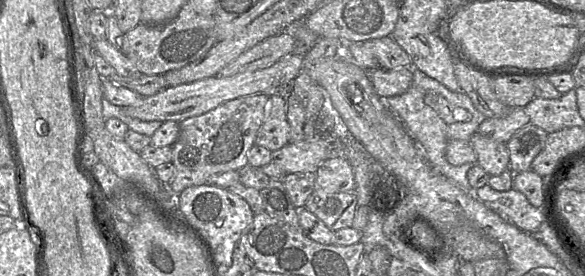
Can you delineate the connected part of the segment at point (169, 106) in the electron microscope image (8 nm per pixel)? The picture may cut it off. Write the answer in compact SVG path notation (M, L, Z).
M291 54L266 68L245 71L228 77L212 76L177 86L168 86L152 96L142 98L141 102L123 107L124 112L128 116L142 121L165 122L171 120L180 123L187 118L204 114L218 105L238 97L260 93L272 95L286 91L303 70L304 56L305 54Z

